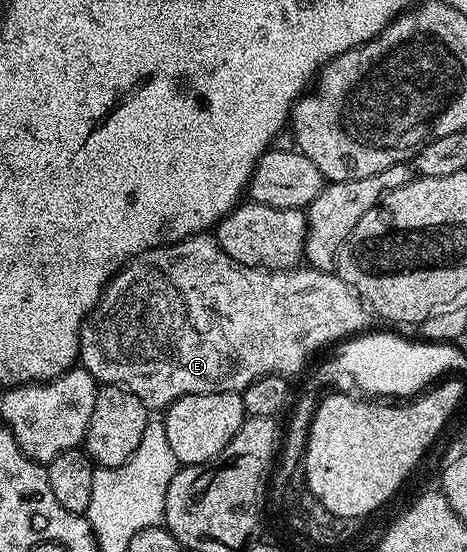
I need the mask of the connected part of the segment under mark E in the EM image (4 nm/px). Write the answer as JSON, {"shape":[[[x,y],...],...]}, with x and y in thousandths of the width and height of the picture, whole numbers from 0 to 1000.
{"shape":[[[445,422],[433,426],[411,426],[405,433],[392,433],[379,440],[358,440],[353,447],[332,447],[319,455],[308,455],[302,462],[289,462],[287,467],[274,471],[246,498],[233,505],[229,516],[223,520],[221,531],[214,534],[214,543],[208,545],[206,556],[186,574],[180,576],[180,585],[171,592],[171,649],[169,656],[176,659],[182,672],[193,674],[201,685],[206,685],[208,696],[229,697],[233,701],[259,701],[270,705],[278,712],[287,712],[287,719],[296,719],[296,726],[304,726],[304,734],[317,737],[319,746],[343,748],[349,746],[362,734],[373,726],[381,726],[390,719],[400,716],[439,716],[441,712],[484,712],[486,708],[503,708],[507,712],[518,712],[527,703],[531,703],[544,690],[552,690],[561,683],[572,679],[606,679],[610,683],[627,683],[651,663],[660,658],[660,649],[666,647],[675,636],[685,636],[692,629],[702,629],[709,625],[726,623],[730,618],[745,614],[752,609],[764,609],[773,605],[790,589],[788,571],[792,572],[790,558],[784,554],[777,542],[762,533],[760,527],[749,524],[749,516],[741,516],[741,509],[732,509],[728,500],[717,495],[704,495],[698,491],[679,491],[672,484],[662,484],[657,480],[645,480],[621,491],[572,491],[567,484],[520,484],[514,476],[503,476],[499,469],[486,462],[475,449],[467,444],[467,437]]]}

